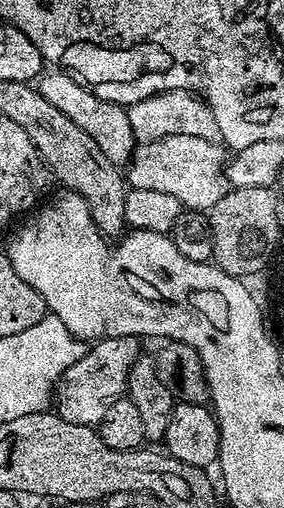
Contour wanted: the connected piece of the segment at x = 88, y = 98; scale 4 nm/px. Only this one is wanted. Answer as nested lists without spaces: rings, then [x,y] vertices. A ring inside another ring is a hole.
[[[51,71],[43,74],[37,80],[36,89],[48,101],[50,105],[59,109],[77,127],[81,127],[87,135],[90,135],[102,153],[110,161],[119,166],[128,164],[137,146],[137,139],[132,133],[132,125],[129,124],[128,115],[121,104],[104,101],[96,97],[87,87],[79,83],[69,72]]]

